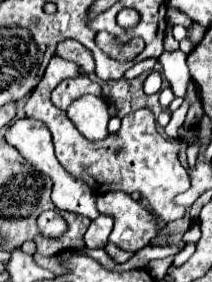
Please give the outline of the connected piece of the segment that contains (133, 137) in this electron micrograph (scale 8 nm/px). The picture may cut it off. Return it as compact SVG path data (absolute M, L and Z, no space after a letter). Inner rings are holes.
M52 57L42 81L32 91L32 97L26 103L26 115L32 119L38 119L48 125L54 141L54 153L60 159L60 165L72 173L78 179L84 179L94 193L108 193L108 191L140 191L144 199L148 199L152 213L164 221L176 221L186 215L184 207L178 207L174 203L174 197L190 187L190 179L182 163L178 161L178 151L182 147L180 141L164 139L156 131L156 119L150 109L138 109L122 119L122 127L116 135L108 135L104 141L90 143L82 135L78 135L78 129L66 119L66 113L56 109L50 101L52 89L68 77L78 75L78 67L74 63ZM118 151L118 153L116 153ZM148 171L148 173L146 173Z

